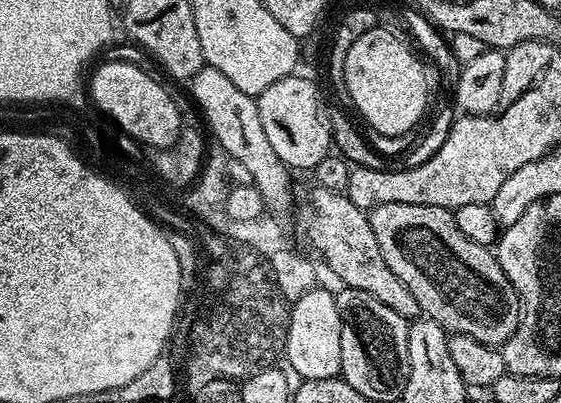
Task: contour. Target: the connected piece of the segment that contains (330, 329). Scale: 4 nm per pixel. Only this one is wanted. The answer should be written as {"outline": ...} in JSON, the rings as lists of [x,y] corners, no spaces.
{"outline":[[[315,287],[308,290],[299,301],[290,305],[290,326],[288,327],[288,339],[286,340],[285,360],[290,360],[290,365],[299,373],[302,381],[312,379],[332,379],[342,372],[340,363],[340,311],[338,299],[333,292]]]}

